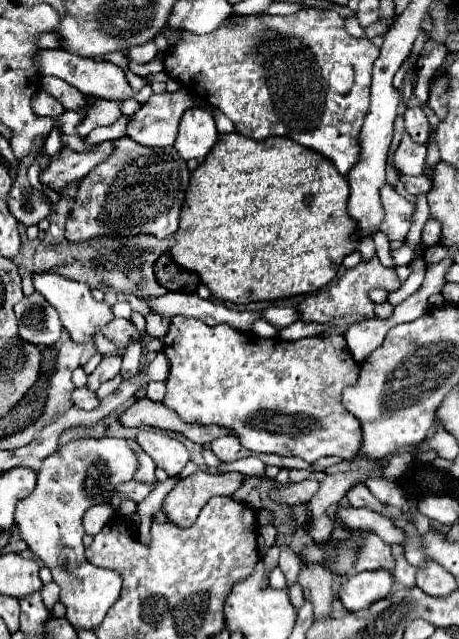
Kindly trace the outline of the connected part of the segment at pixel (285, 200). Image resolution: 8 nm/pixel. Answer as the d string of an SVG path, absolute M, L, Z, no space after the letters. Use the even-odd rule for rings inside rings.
M239 132L223 134L205 162L191 174L191 184L181 208L179 230L175 232L171 246L171 256L179 266L161 256L155 262L155 276L161 286L173 292L195 292L201 278L217 300L235 304L283 300L317 292L337 276L343 258L357 248L351 238L357 224L347 214L347 200L347 180L337 172L331 160L319 152L299 146L299 142L283 136L253 140Z

